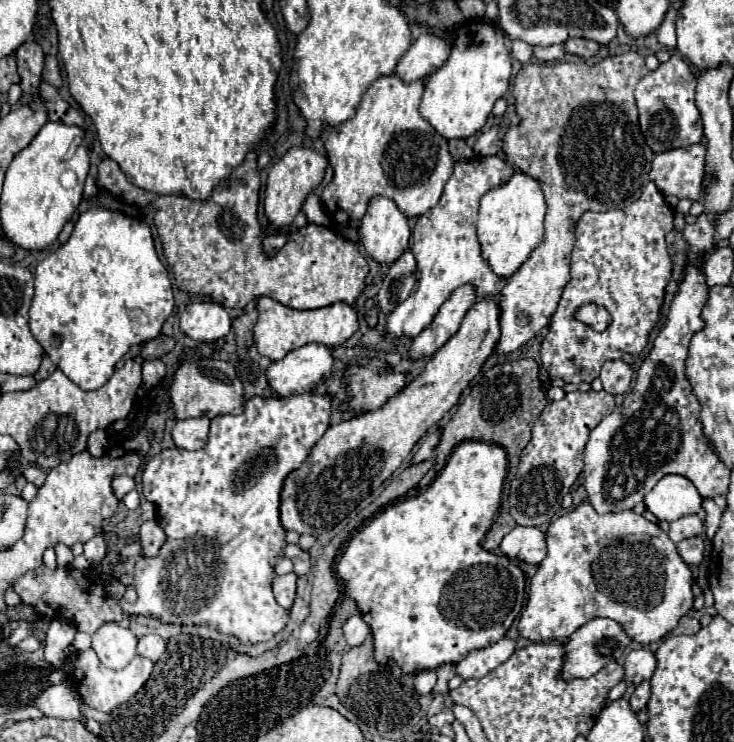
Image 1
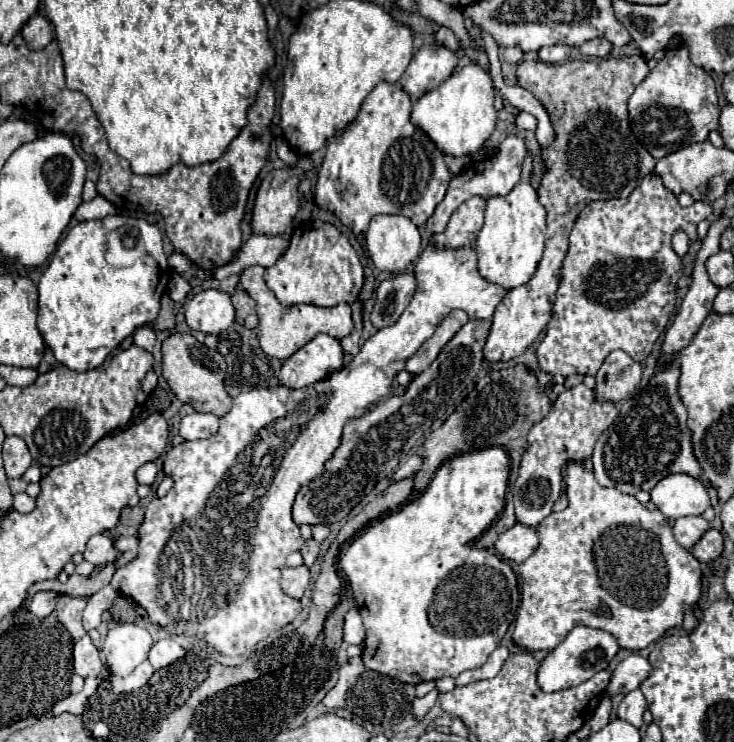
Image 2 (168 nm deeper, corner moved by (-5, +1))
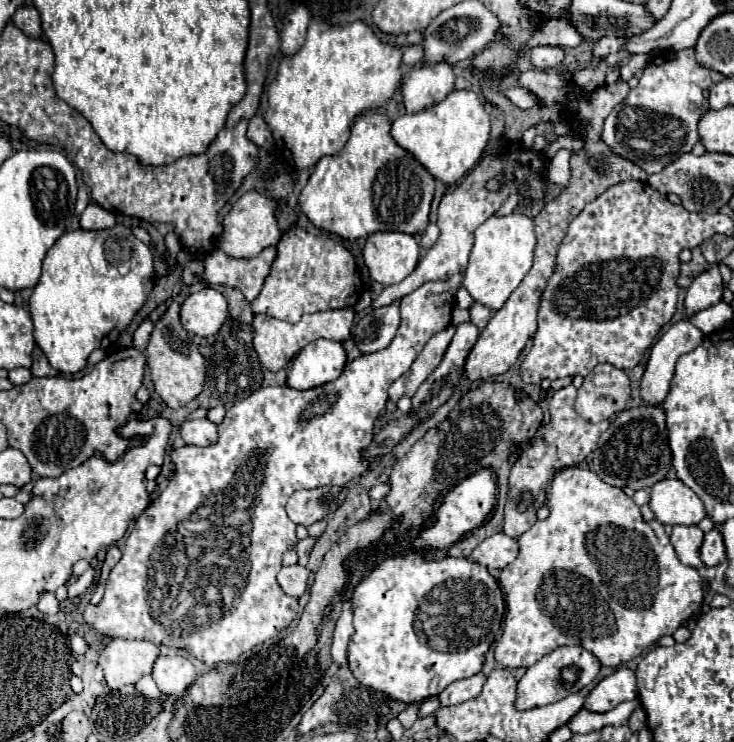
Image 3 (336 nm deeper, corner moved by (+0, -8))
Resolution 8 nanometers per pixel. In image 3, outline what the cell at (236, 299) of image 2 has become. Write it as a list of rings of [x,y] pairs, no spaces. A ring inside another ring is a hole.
[[[221,287],[219,291],[225,295],[225,299],[229,303],[229,315],[231,315],[231,319],[235,319],[239,323],[245,323],[245,325],[251,325],[253,311],[251,311],[251,305],[241,295],[241,291],[239,289],[231,289],[231,287]]]

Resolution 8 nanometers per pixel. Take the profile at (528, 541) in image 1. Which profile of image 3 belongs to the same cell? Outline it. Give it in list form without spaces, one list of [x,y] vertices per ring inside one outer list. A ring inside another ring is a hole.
[[[497,533],[497,535],[491,535],[489,539],[485,539],[483,543],[479,543],[473,549],[471,559],[485,565],[487,569],[503,569],[515,561],[515,555],[519,555],[517,539]]]

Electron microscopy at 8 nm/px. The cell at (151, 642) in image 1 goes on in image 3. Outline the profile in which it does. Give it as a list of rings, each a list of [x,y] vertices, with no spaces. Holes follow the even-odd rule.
[[[159,655],[153,663],[151,677],[161,693],[165,693],[173,703],[179,703],[185,689],[197,679],[197,669],[181,655]]]

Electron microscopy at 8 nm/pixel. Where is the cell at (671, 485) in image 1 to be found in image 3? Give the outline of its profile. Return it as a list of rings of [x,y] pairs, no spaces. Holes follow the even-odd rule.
[[[667,477],[651,487],[649,507],[663,525],[697,525],[707,513],[703,501],[681,479]]]

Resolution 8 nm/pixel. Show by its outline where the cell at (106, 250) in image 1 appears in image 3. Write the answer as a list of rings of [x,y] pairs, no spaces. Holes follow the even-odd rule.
[[[69,231],[63,233],[47,251],[43,273],[29,299],[29,313],[33,317],[33,337],[53,369],[65,375],[75,375],[87,367],[87,359],[95,349],[101,349],[103,339],[111,343],[131,325],[133,317],[145,305],[155,287],[153,253],[145,243],[137,243],[137,257],[125,277],[109,279],[99,275],[89,261],[89,251],[97,231]]]

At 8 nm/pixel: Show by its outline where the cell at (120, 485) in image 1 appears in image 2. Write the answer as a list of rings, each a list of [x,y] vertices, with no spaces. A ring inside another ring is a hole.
[[[148,462],[148,464],[144,464],[144,466],[138,470],[136,478],[138,478],[140,484],[154,484],[156,474],[158,474],[158,466],[156,466],[154,462]]]

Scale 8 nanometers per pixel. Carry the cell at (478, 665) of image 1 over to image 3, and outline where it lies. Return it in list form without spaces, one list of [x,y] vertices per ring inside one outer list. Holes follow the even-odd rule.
[[[477,673],[469,679],[461,679],[461,681],[455,681],[451,683],[441,695],[439,695],[439,701],[441,705],[459,705],[467,699],[473,699],[481,693],[483,685],[485,685],[487,677],[483,673]]]

